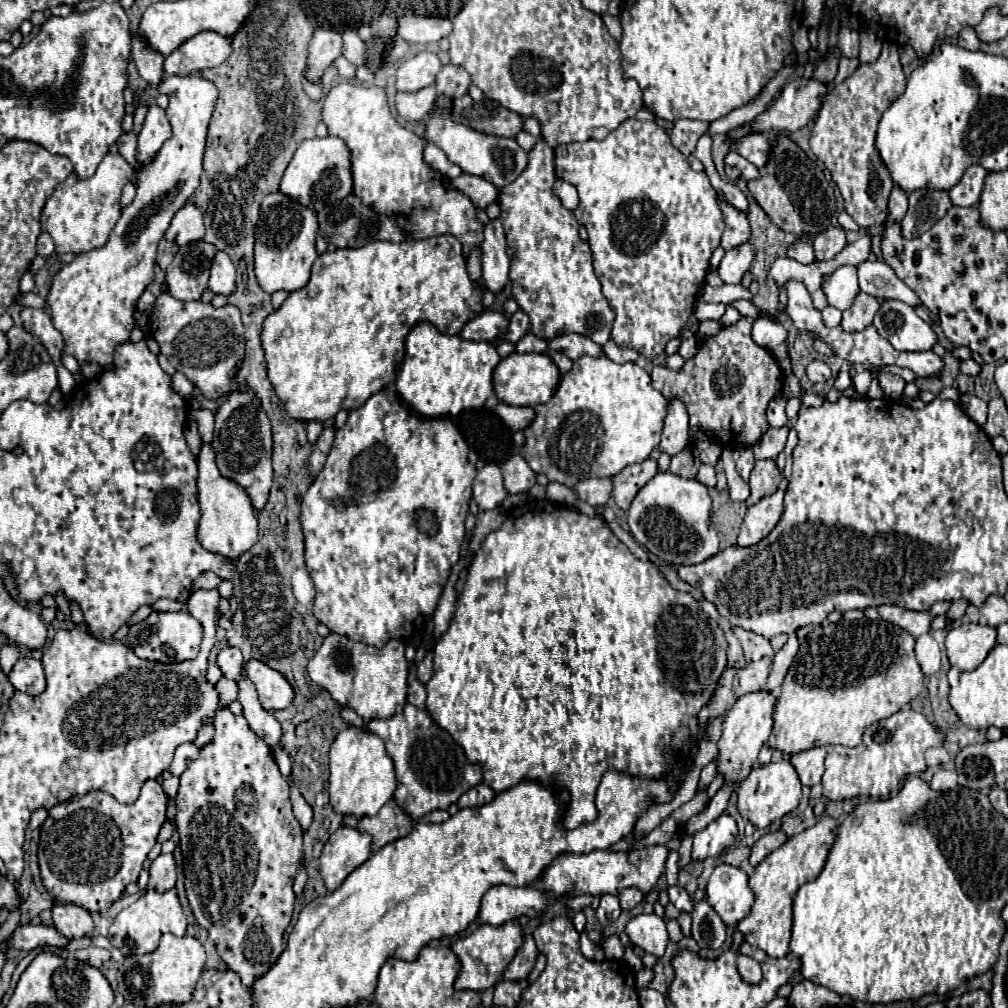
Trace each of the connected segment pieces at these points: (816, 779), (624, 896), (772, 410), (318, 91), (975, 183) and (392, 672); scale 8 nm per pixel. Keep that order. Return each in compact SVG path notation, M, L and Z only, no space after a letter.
M823 746L809 748L809 750L789 756L789 762L797 770L803 786L813 786L813 784L821 782L821 776L825 772L825 766L823 766L825 756L827 756L827 750Z
M625 888L619 892L619 902L623 910L635 908L639 902L643 902L643 894L637 888Z
M781 394L775 396L775 398L769 402L767 420L769 420L769 426L771 426L771 428L779 428L779 426L785 426L785 424L787 424L785 404L787 404L787 398L781 396Z
M303 76L302 84L307 95L311 96L311 98L315 101L320 100L323 90L322 83L311 83L306 80L305 76Z
M969 166L963 178L949 190L953 206L975 206L981 196L985 174L987 170L983 166Z
M331 632L311 658L307 672L333 700L355 710L361 718L391 718L401 714L407 704L407 660L401 640L389 640L383 648L373 648L365 642L353 642L347 636Z

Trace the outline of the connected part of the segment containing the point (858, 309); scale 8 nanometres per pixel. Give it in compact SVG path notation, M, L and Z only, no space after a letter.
M861 292L861 294L855 298L853 306L843 312L841 328L843 328L845 332L865 330L865 328L873 322L873 316L875 316L877 310L879 310L879 302L877 302L873 296Z

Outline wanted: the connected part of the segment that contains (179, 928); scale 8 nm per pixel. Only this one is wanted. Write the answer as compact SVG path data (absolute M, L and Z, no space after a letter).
M147 890L137 902L133 902L131 906L123 908L113 926L109 928L109 940L115 948L119 948L125 956L131 954L147 954L157 950L159 946L159 936L165 932L171 932L175 936L183 936L187 930L187 918L183 914L183 908L179 904L177 898L177 890L169 890L169 892L155 892L155 890Z

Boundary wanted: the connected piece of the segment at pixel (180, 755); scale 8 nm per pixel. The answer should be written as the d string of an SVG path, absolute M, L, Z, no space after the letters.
M181 744L177 750L175 750L175 756L173 756L173 760L171 760L171 766L169 766L169 772L173 774L173 776L181 776L183 772L185 772L185 768L187 768L187 764L189 762L193 762L193 760L197 760L197 756L199 756L199 748L195 746L195 744Z

